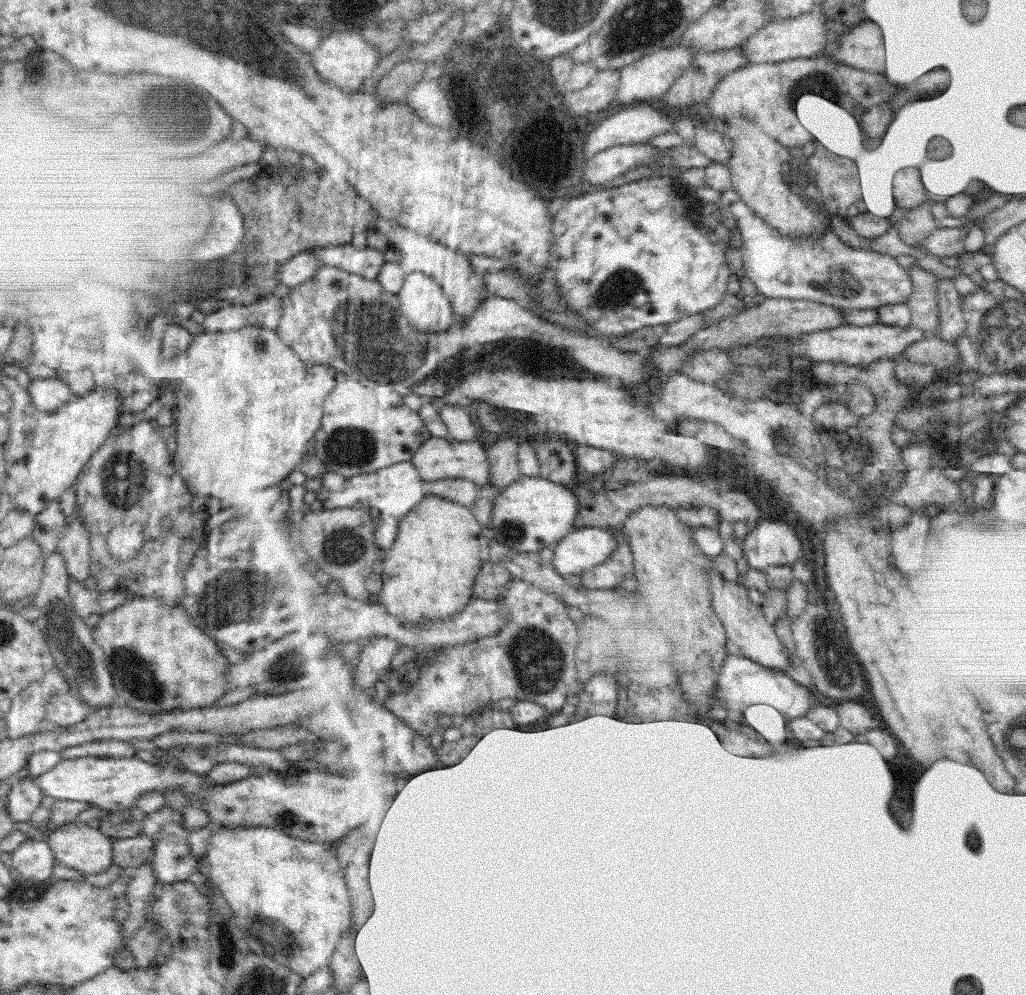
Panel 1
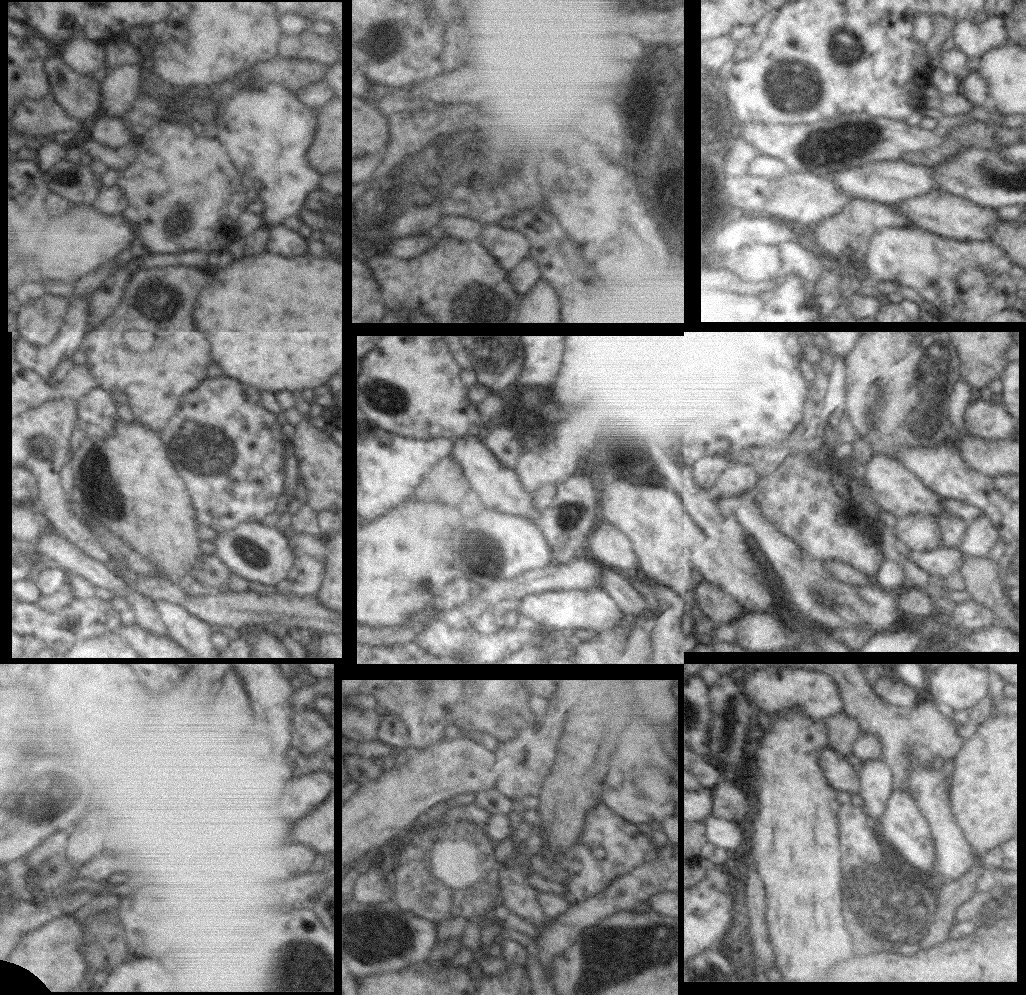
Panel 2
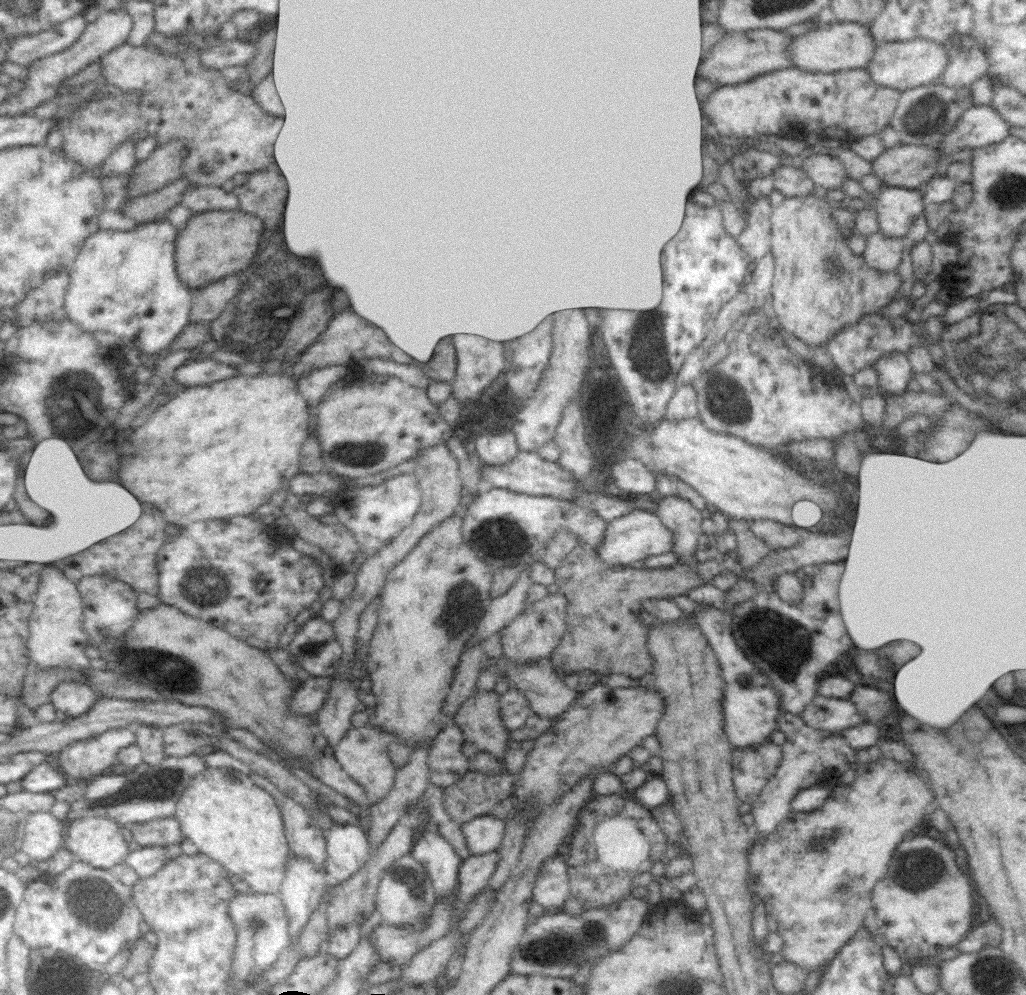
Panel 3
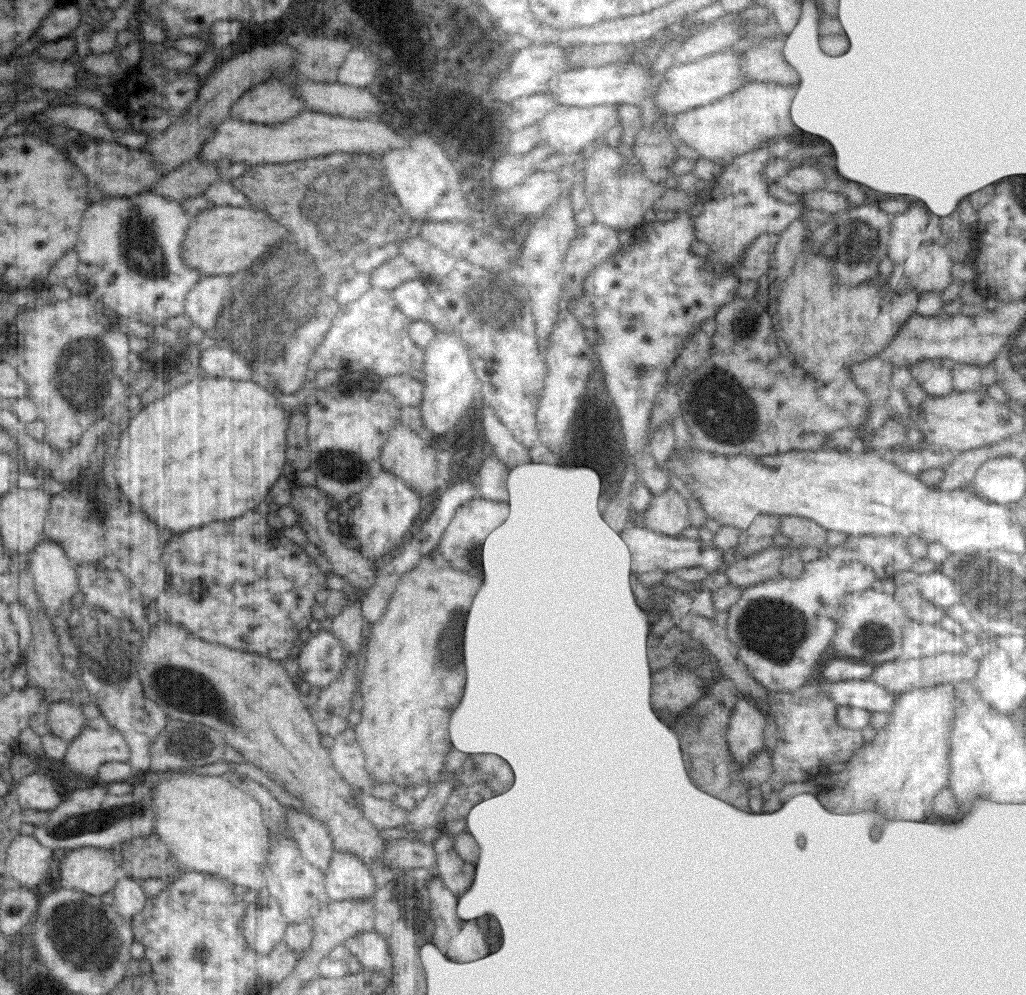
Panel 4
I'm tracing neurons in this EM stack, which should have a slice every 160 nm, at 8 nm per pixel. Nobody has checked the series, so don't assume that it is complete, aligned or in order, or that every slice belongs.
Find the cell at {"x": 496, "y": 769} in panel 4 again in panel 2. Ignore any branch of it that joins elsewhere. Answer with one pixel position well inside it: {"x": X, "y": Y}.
{"x": 361, "y": 725}

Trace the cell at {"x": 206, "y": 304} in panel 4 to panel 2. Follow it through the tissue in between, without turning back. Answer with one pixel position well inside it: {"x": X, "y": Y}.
{"x": 360, "y": 170}

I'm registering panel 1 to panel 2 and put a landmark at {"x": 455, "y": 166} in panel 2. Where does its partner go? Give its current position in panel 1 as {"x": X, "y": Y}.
{"x": 297, "y": 210}

